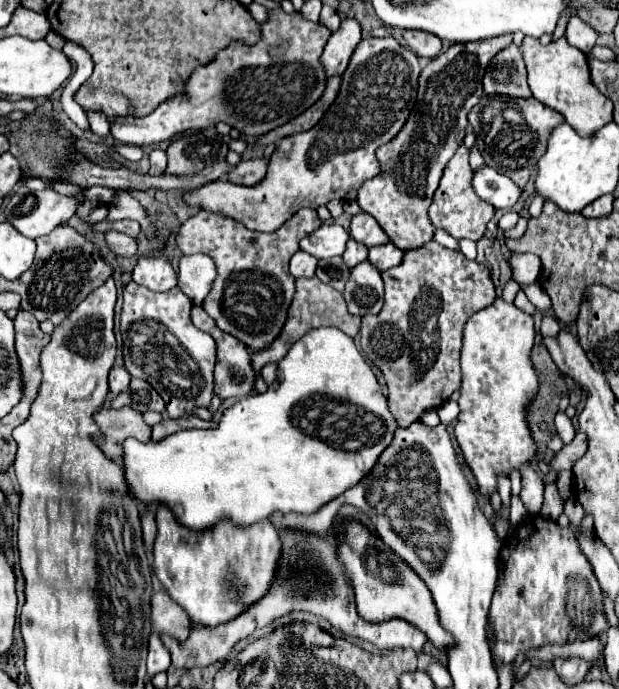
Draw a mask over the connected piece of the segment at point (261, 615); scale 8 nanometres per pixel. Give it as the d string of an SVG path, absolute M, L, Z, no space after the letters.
M287 533L287 547L285 547L285 535L283 539L283 559L279 575L275 577L275 583L271 591L259 601L253 603L245 613L241 613L237 619L217 625L217 627L197 627L191 631L187 641L175 641L169 635L161 637L163 645L171 653L173 667L177 669L191 669L191 667L205 667L215 661L221 661L227 657L227 653L233 649L233 645L241 639L247 639L257 627L263 627L277 617L289 615L291 611L309 611L313 615L319 615L327 619L335 629L343 631L345 635L365 639L379 649L395 649L395 647L411 647L413 651L423 651L423 645L427 643L427 635L419 631L415 625L405 623L403 619L389 619L371 623L359 617L355 609L355 601L351 595L351 587L343 583L343 571L339 571L339 563L335 563L335 551L331 551L331 543L325 543L319 535L313 533Z

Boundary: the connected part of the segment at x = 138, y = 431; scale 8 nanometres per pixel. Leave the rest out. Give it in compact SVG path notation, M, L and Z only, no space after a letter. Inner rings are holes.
M131 407L123 409L101 409L95 413L95 421L105 433L105 439L99 443L103 453L123 465L123 441L129 437L139 439L141 443L151 441L151 427L143 421L143 415Z

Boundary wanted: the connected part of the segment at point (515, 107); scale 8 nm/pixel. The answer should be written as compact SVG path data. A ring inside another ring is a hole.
M483 95L481 101L469 111L469 123L477 135L477 147L489 167L507 175L515 185L525 187L533 175L539 157L547 147L553 127L563 123L563 115L537 99L515 99L507 95Z

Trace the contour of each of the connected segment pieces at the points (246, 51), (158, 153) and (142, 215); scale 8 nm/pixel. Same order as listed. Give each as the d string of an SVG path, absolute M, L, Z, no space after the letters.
M281 7L273 9L267 13L267 19L259 23L261 27L261 37L259 43L245 43L245 41L231 41L223 51L217 51L215 59L197 67L191 77L185 83L185 89L167 101L163 101L151 115L147 117L115 117L109 121L111 125L111 135L119 143L125 145L153 145L161 141L169 141L171 137L189 131L189 129L207 129L215 127L217 123L227 123L235 129L241 131L243 137L255 139L259 135L269 133L271 129L287 123L289 119L297 117L303 113L307 107L311 107L319 95L325 89L325 75L323 75L323 65L319 63L319 57L329 41L331 31L321 25L307 21L301 17L301 13L285 13Z
M161 149L153 151L153 175L161 175L167 165L167 153Z
M117 191L115 199L107 205L107 209L109 209L107 221L117 221L117 219L137 220L147 238L154 237L157 228L149 220L145 209L129 195L129 191Z

